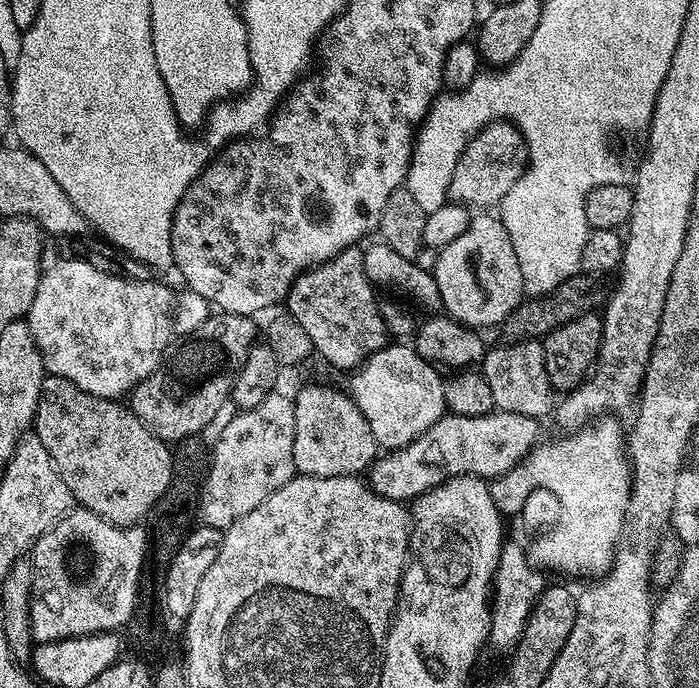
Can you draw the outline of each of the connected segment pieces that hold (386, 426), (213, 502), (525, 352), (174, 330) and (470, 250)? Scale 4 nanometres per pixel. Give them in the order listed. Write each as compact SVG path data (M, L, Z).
M405 343L384 345L368 356L351 373L348 386L348 393L369 423L377 445L386 450L404 448L446 412L443 375L418 355L415 347L402 344Z
M283 390L271 392L258 406L232 416L216 451L215 467L204 492L203 512L212 524L225 524L252 505L258 506L297 475L294 466L295 399Z
M519 340L517 344L501 343L499 347L489 347L482 361L482 371L486 382L490 382L490 394L494 394L496 408L501 412L537 418L544 418L547 412L549 415L554 404L554 389L546 374L543 343L540 340Z
M71 258L49 265L42 273L26 317L31 336L49 375L66 378L84 393L121 399L159 366L171 340L192 333L211 315L208 300L187 288L168 288L155 279L134 280L102 271L87 259Z
M492 214L473 215L466 230L462 230L462 234L454 238L454 242L439 249L440 261L437 262L436 268L434 267L443 311L460 324L477 330L484 329L484 326L498 326L526 296L522 282L522 266L518 266L514 242L510 242L510 234L506 234L503 220L495 215L492 215L493 217L488 215Z

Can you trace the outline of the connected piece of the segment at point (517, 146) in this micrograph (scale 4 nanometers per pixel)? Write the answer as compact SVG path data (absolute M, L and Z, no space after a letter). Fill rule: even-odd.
M495 120L492 124L487 124L456 158L447 199L473 209L476 207L476 210L491 209L488 207L491 204L492 207L499 205L506 190L518 182L527 163L528 150L524 147L524 137L516 125L507 120Z

